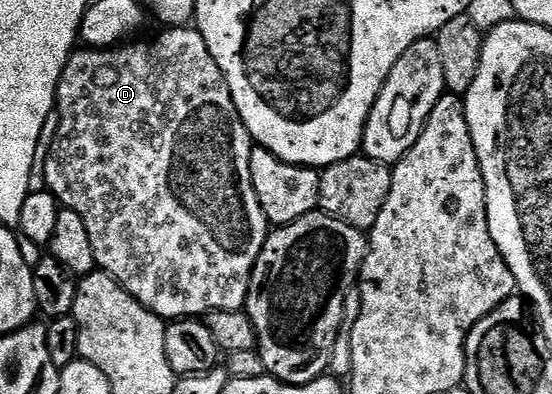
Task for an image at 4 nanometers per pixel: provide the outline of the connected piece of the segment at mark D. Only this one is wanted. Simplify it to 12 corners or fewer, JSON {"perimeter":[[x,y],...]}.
{"perimeter":[[200,30],[70,54],[47,189],[166,320],[271,233]]}

